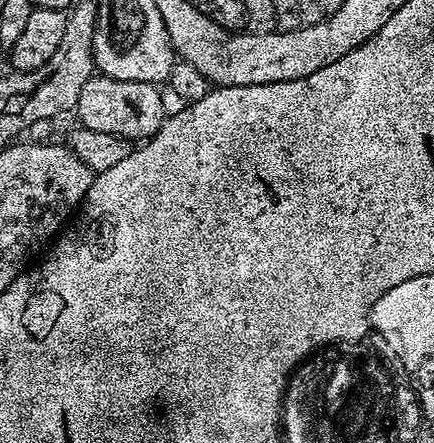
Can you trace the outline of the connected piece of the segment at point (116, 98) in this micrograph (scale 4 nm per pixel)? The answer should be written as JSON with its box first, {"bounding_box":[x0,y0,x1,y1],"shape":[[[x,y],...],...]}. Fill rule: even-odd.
{"bounding_box":[75,76,166,140],"shape":[[[94,76],[83,84],[75,111],[81,117],[80,125],[95,132],[109,132],[111,136],[123,136],[130,140],[152,138],[166,116],[163,112],[161,91],[151,82],[128,82],[104,76]]]}

